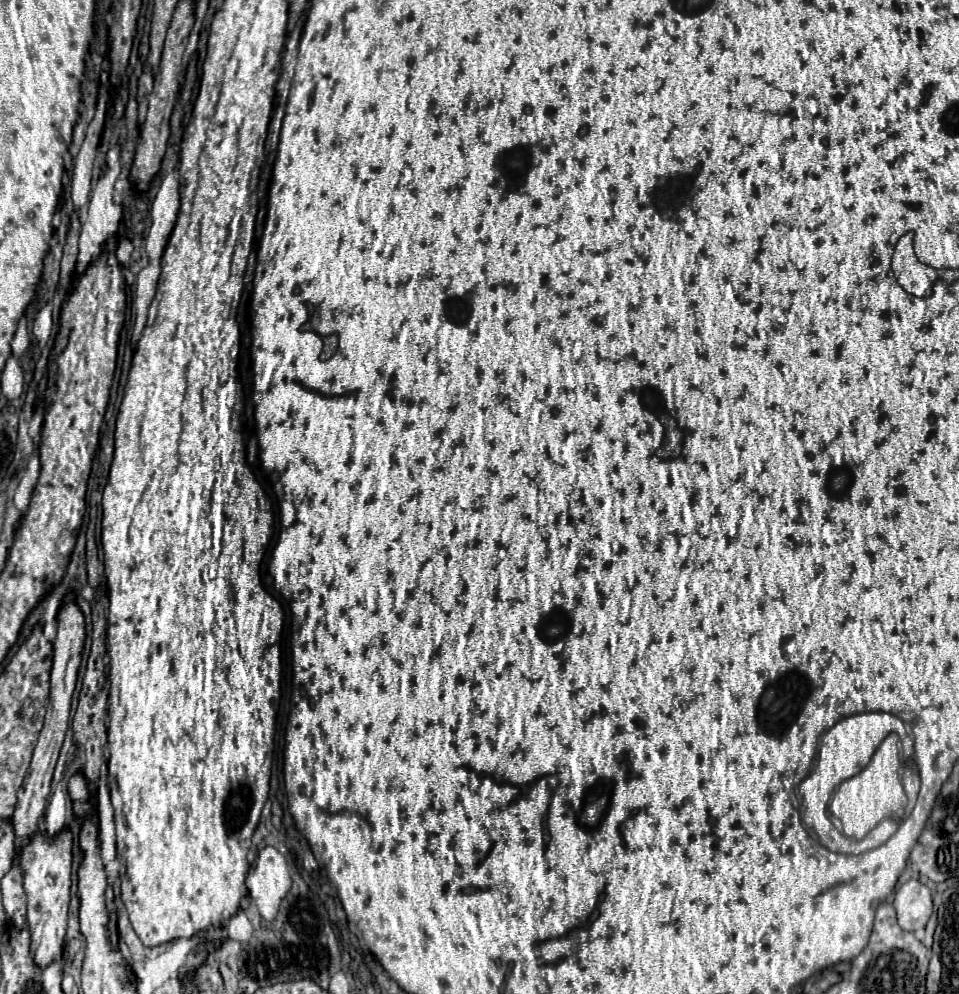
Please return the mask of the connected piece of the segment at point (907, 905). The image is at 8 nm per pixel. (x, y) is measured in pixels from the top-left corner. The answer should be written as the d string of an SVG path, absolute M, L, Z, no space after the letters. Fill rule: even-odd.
M908 880L902 884L894 898L894 908L898 914L898 924L906 932L916 932L926 926L932 914L932 892L918 880Z

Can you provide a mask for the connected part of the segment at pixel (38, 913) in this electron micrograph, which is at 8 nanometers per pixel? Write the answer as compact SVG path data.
M68 830L60 832L56 838L36 834L36 840L22 848L24 868L24 890L28 896L28 932L30 932L30 954L38 968L52 964L64 946L66 918L70 904L70 876L72 876L72 834Z

